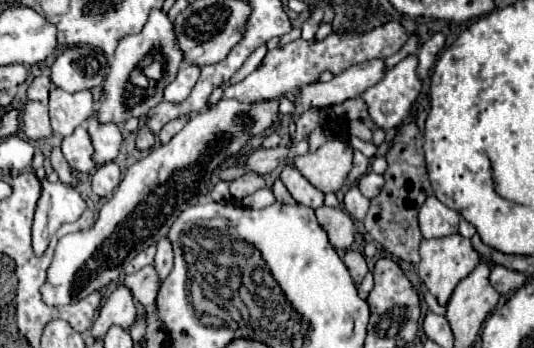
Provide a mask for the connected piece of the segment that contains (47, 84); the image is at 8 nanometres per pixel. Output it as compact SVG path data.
M41 74L41 76L37 76L37 78L29 84L29 88L27 88L27 98L47 104L49 90L51 90L51 78L49 78L47 74Z

